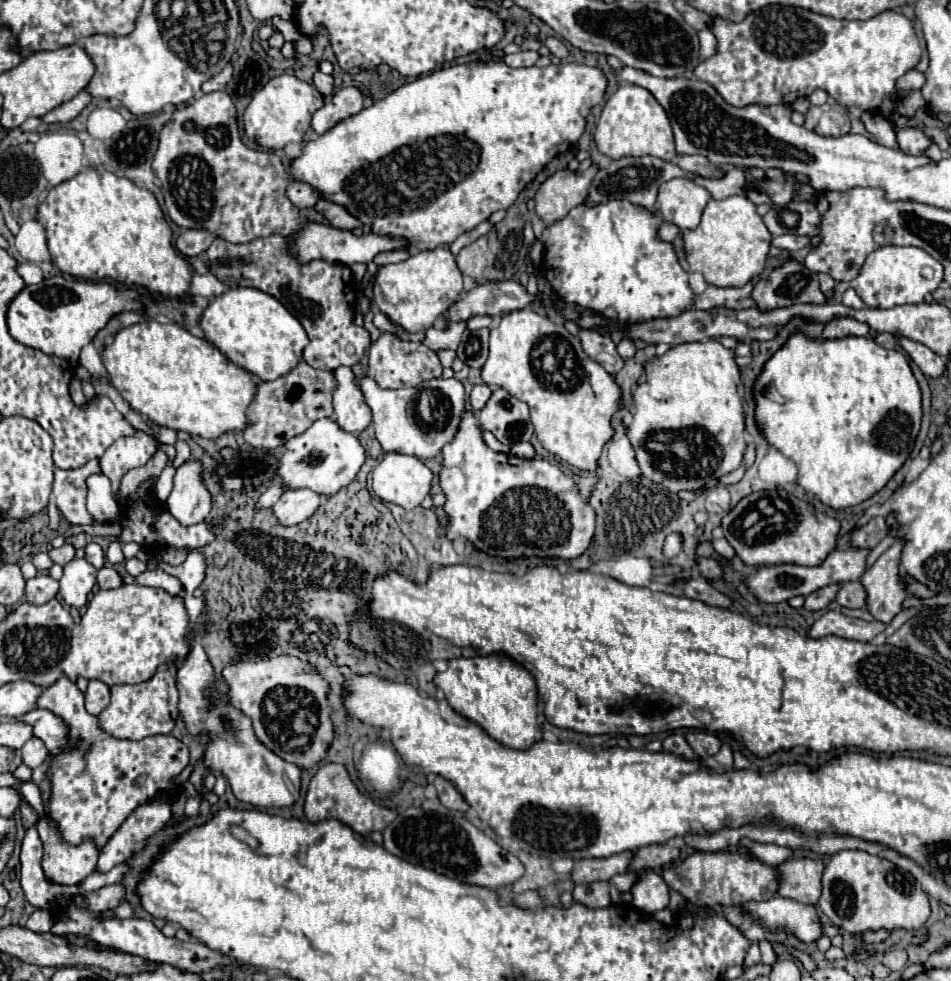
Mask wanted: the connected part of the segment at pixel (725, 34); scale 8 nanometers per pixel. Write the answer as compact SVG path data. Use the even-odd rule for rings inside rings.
M777 4L749 14L739 24L713 18L711 30L719 40L717 54L703 60L693 72L737 108L749 104L789 106L815 88L823 88L843 106L879 112L885 98L897 102L907 96L895 84L923 56L913 22L893 10L869 20L837 20L805 8Z

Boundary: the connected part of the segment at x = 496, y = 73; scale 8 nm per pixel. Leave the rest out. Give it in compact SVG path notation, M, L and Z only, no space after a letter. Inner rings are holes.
M469 62L469 64L457 64L449 68L435 70L427 76L417 78L411 84L401 86L399 90L391 92L387 98L375 102L369 108L363 108L359 114L353 118L347 118L345 122L339 122L333 126L333 130L325 132L317 140L311 140L299 158L291 162L291 176L295 180L311 184L321 198L343 204L355 218L359 218L363 224L369 224L375 234L385 234L385 236L403 236L403 238L413 238L413 246L419 250L435 248L437 244L443 242L453 242L459 238L463 232L469 232L477 228L481 222L485 222L493 212L497 210L507 210L519 196L519 192L561 152L569 150L571 146L577 144L577 140L583 136L587 118L591 110L603 102L607 90L607 76L603 70L597 66L587 66L587 64L549 64L547 68L531 66L531 68L509 68L505 62Z

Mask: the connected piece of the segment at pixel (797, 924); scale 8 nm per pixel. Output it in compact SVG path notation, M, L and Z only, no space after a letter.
M775 896L765 902L741 904L739 910L759 916L765 922L767 930L787 928L803 942L813 942L821 938L821 922L817 920L815 908L809 904L799 904L795 900Z

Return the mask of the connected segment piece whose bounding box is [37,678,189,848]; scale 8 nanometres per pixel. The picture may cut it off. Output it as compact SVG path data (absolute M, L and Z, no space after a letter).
M67 678L45 688L37 706L53 712L65 722L71 742L61 752L51 754L47 770L47 780L51 784L49 818L57 824L67 844L79 846L85 840L93 840L97 848L103 848L137 806L161 794L173 802L181 794L173 778L189 764L189 748L175 736L159 734L133 742L107 734L99 718L85 710L83 692Z

